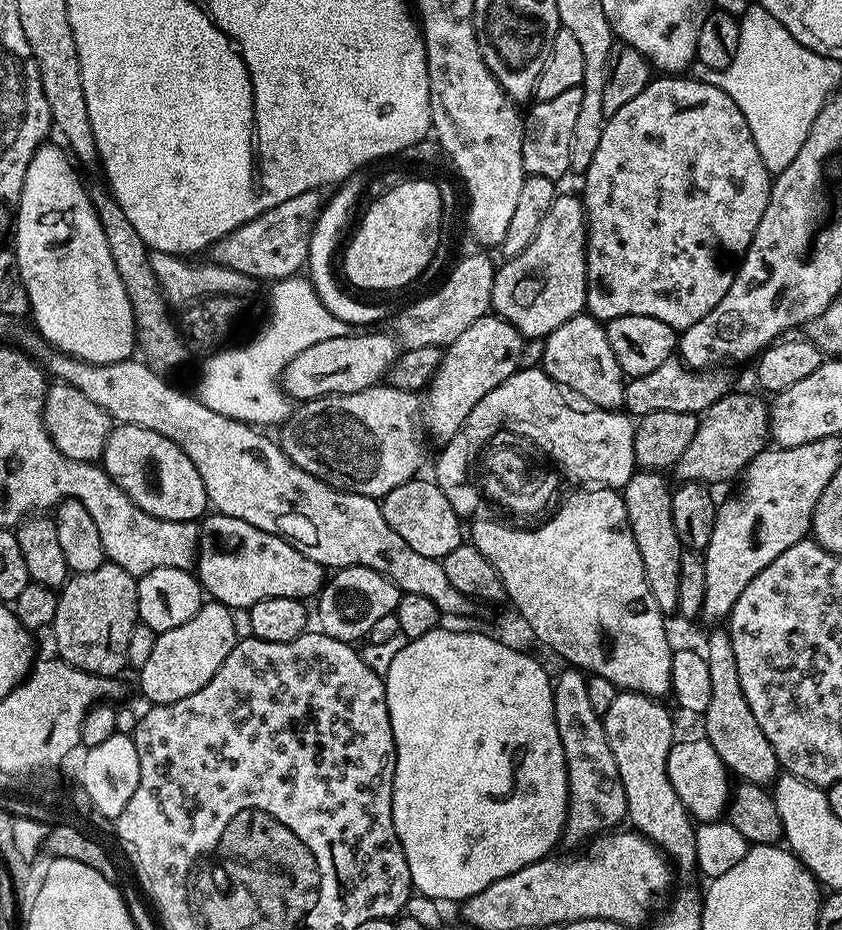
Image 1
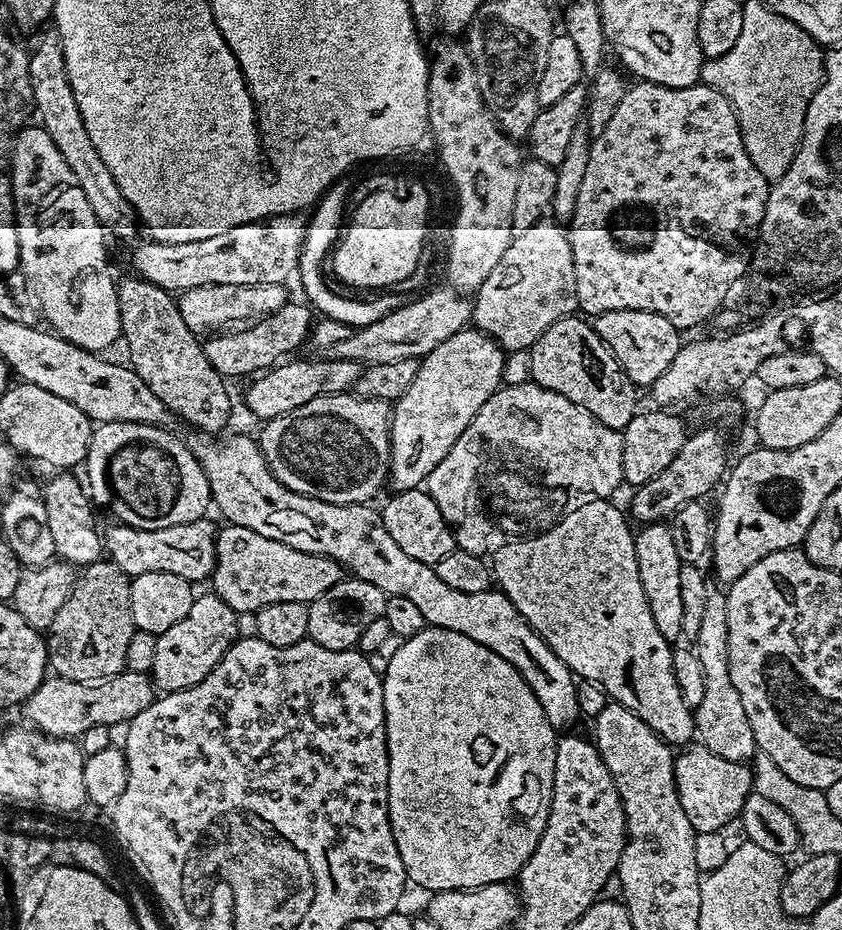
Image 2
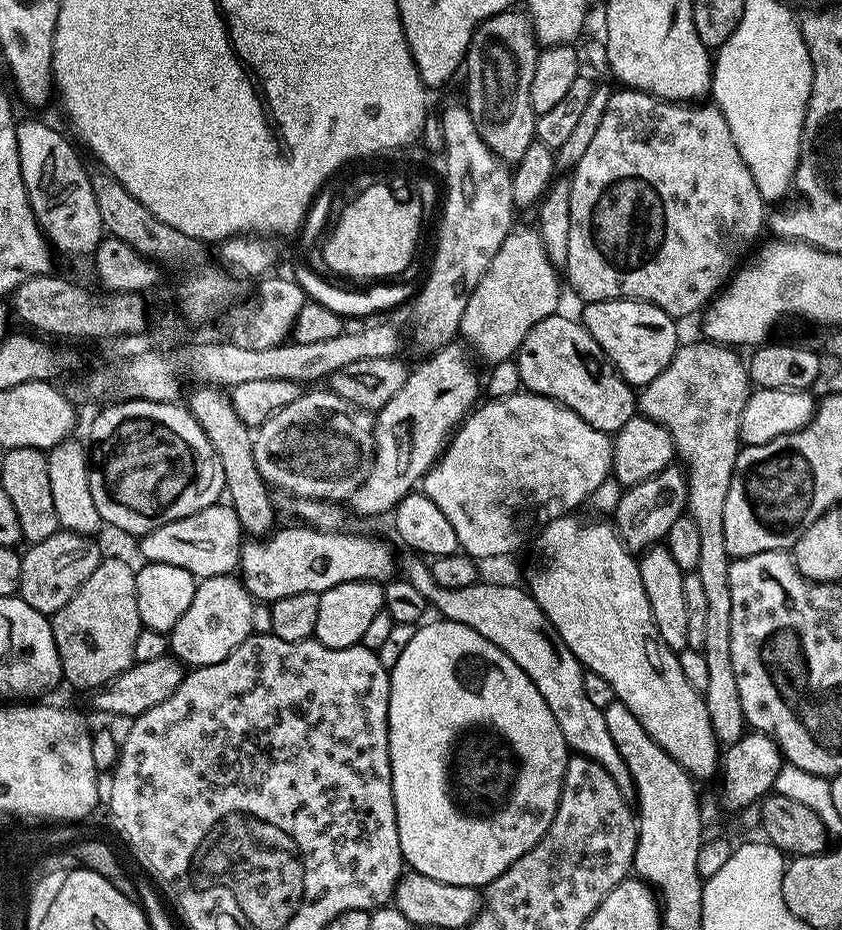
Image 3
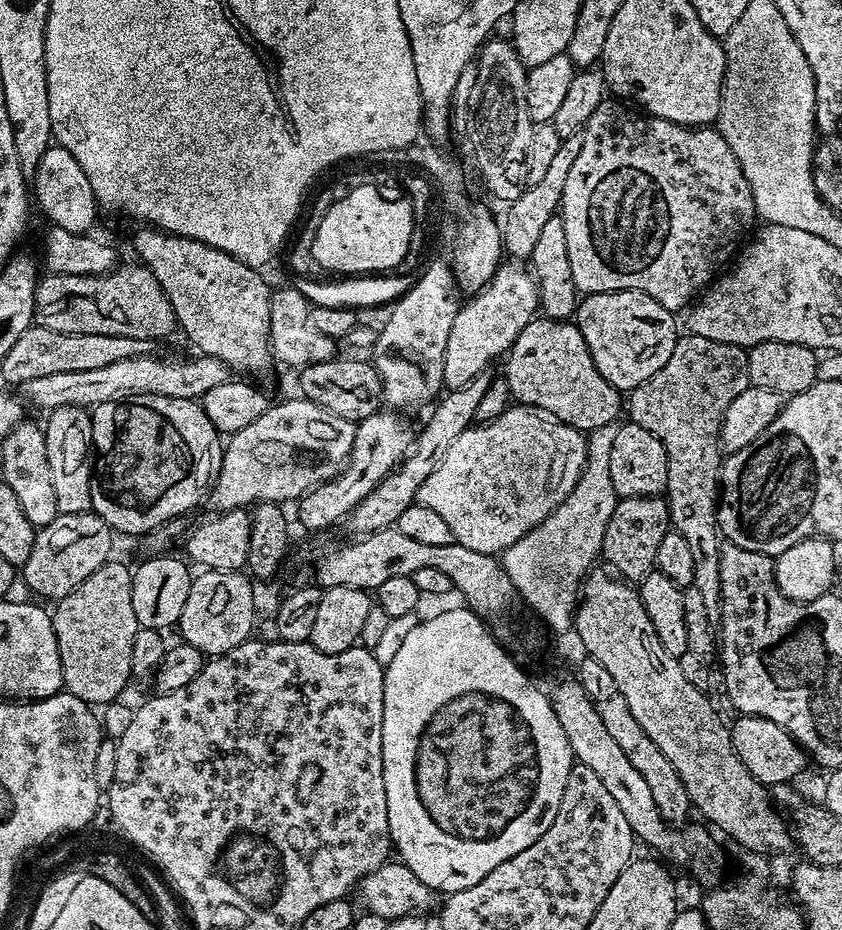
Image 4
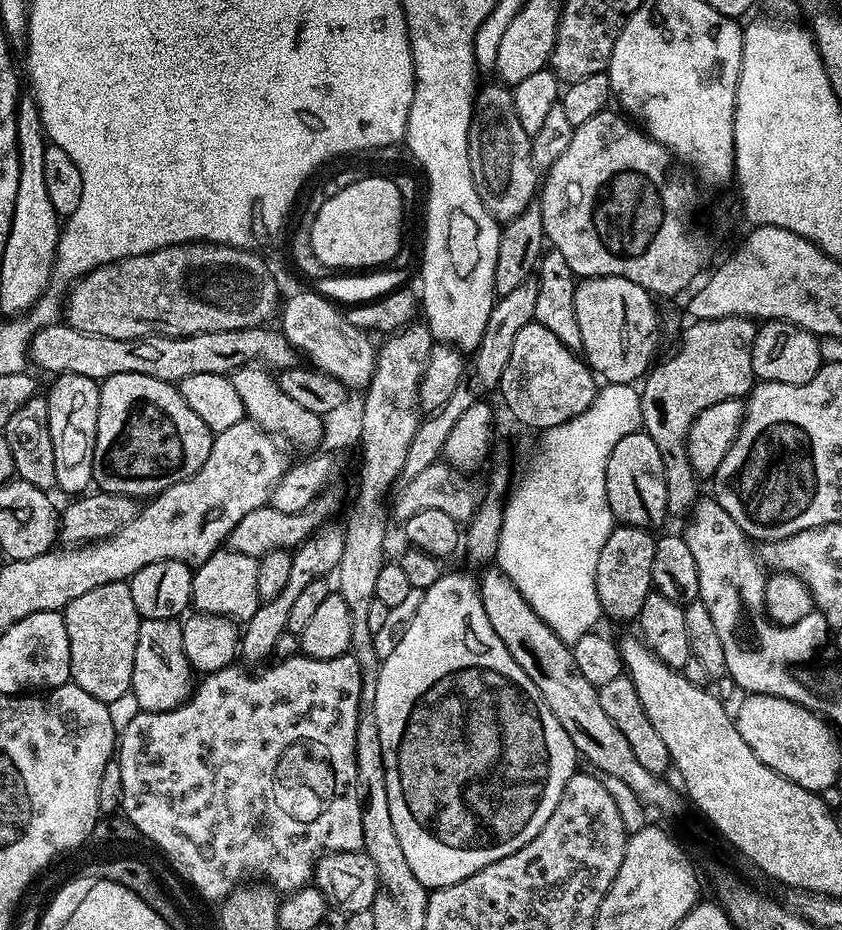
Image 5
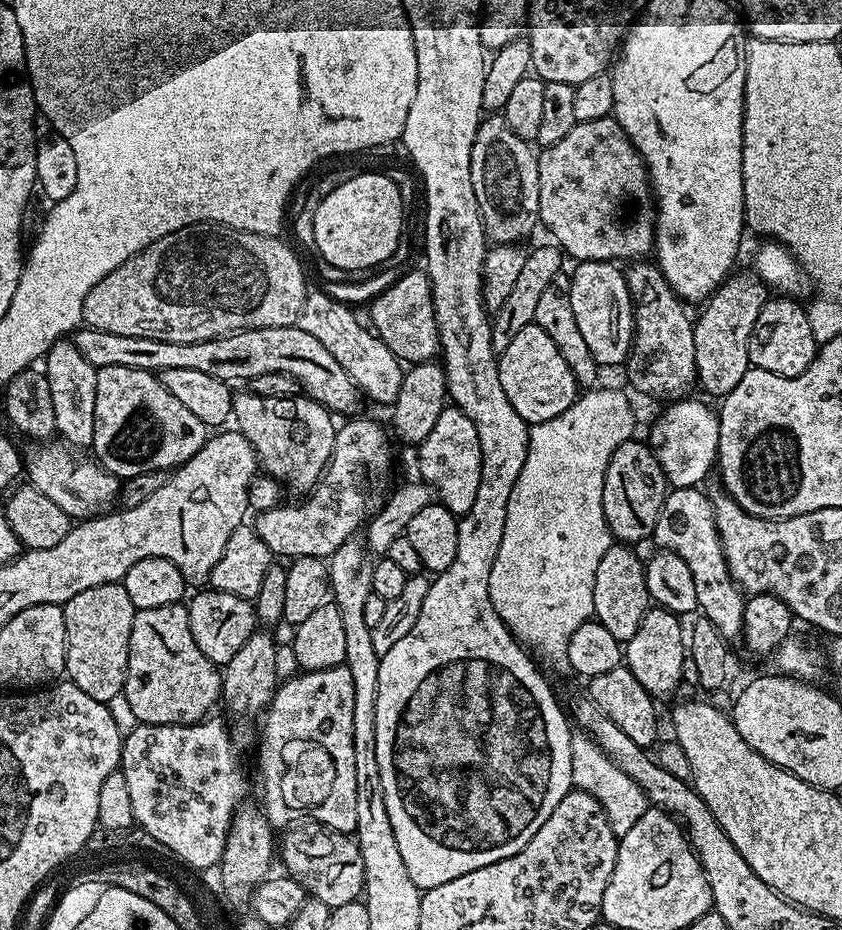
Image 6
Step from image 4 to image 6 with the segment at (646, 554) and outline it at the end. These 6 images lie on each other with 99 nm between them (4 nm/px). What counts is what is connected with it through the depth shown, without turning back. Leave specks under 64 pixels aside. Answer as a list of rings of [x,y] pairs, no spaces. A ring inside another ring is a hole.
[[[613,542],[598,562],[598,574],[594,574],[594,610],[592,615],[616,640],[627,642],[634,638],[642,618],[648,612],[650,601],[646,590],[645,561],[636,557],[635,547],[624,542]]]

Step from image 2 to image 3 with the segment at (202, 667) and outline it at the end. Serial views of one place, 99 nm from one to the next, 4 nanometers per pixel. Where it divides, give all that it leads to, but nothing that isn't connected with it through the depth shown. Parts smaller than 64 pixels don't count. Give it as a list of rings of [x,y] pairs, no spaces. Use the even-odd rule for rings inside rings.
[[[235,575],[206,576],[197,583],[196,593],[186,606],[186,614],[178,618],[170,633],[170,652],[189,669],[222,662],[239,644],[253,635],[251,618],[254,615],[251,594],[244,588],[243,580]]]

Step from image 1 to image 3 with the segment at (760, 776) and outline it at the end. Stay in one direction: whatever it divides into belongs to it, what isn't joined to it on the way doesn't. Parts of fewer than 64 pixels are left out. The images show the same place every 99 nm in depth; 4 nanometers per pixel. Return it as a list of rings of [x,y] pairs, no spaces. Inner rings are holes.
[[[697,339],[697,344],[681,343],[671,362],[648,384],[638,392],[638,412],[647,420],[658,422],[670,434],[676,447],[676,456],[688,474],[688,506],[686,515],[698,526],[700,535],[700,557],[696,573],[702,578],[702,587],[706,594],[706,638],[702,649],[707,665],[707,687],[702,693],[706,714],[714,730],[717,741],[727,746],[738,742],[746,734],[746,721],[742,710],[742,698],[738,694],[738,678],[734,678],[734,661],[730,658],[730,566],[732,560],[726,550],[726,494],[730,494],[730,482],[734,474],[736,459],[742,447],[740,423],[746,410],[748,397],[754,391],[754,385],[748,379],[748,366],[745,357],[739,356],[735,347],[726,344],[714,344],[710,340]]]

